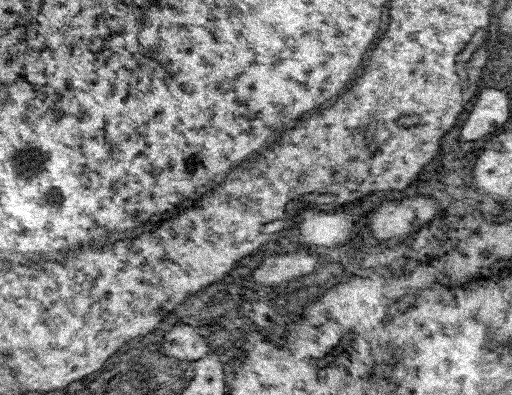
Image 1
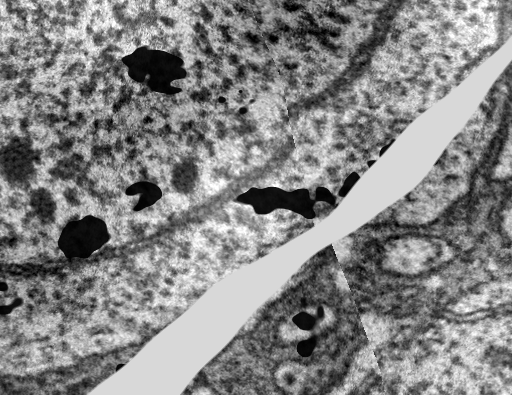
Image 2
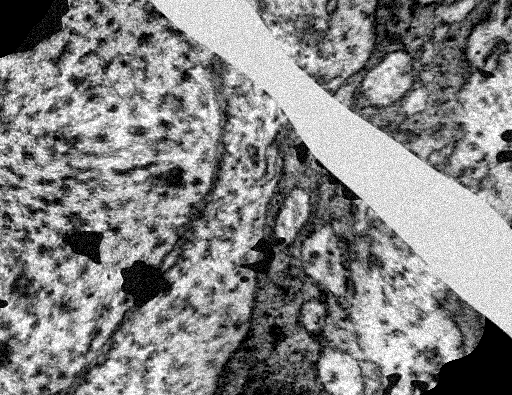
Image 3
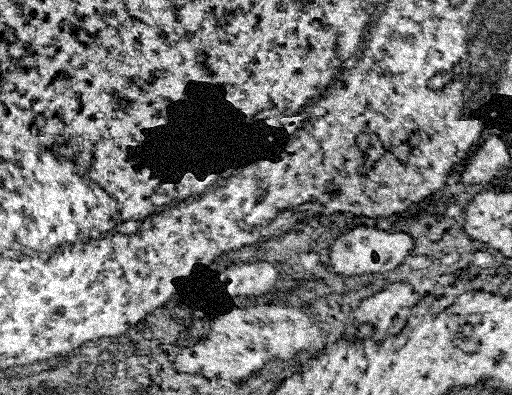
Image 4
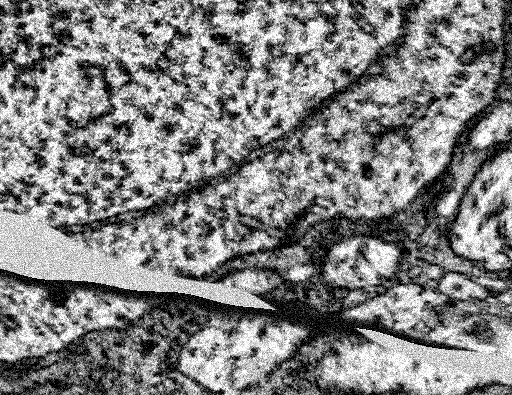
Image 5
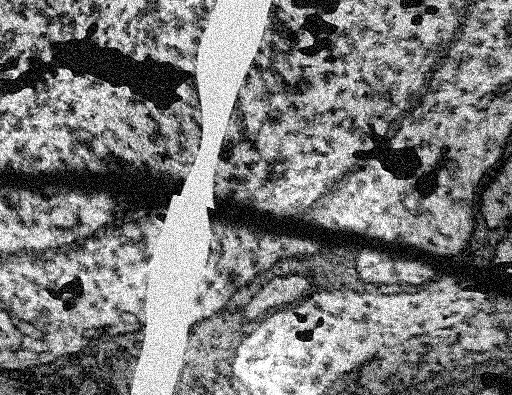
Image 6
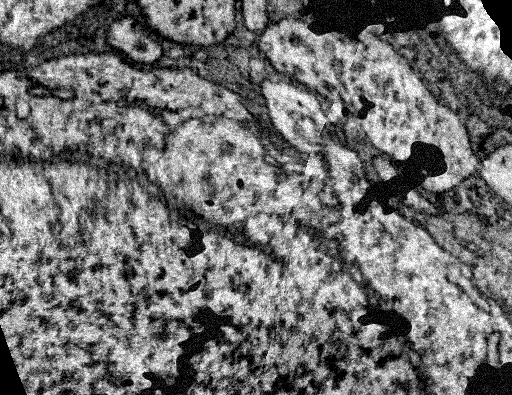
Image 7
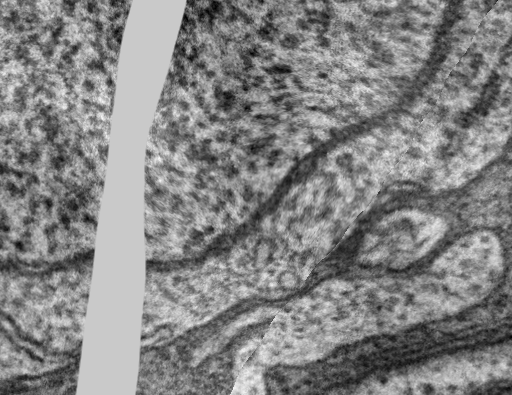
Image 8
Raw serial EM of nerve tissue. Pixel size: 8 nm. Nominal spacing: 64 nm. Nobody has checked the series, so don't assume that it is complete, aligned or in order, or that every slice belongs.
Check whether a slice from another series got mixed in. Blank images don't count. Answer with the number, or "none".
none

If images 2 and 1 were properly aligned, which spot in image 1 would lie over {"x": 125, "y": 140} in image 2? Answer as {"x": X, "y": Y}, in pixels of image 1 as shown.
{"x": 136, "y": 135}

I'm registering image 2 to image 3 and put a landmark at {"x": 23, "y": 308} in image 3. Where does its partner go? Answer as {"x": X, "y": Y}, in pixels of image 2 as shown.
{"x": 12, "y": 179}

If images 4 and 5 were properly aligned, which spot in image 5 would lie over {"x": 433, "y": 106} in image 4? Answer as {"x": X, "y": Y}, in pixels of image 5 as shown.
{"x": 474, "y": 79}

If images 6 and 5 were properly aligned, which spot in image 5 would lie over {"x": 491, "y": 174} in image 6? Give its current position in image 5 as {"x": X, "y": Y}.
{"x": 481, "y": 114}

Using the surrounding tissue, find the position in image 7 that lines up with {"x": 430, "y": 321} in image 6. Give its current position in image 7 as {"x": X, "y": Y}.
{"x": 338, "y": 66}

